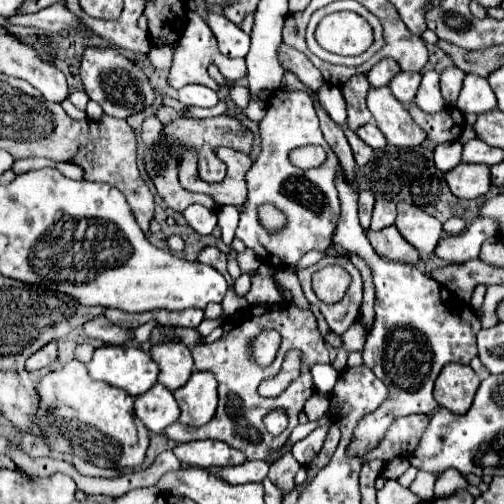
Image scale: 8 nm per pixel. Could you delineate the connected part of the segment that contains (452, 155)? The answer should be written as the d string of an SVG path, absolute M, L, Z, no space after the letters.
M446 142L446 144L438 144L434 148L434 164L442 172L452 170L460 162L462 162L462 144L458 144L458 142Z

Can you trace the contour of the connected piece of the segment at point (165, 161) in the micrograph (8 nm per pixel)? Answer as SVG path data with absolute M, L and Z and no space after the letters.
M220 114L214 118L204 118L204 120L192 120L192 118L178 118L172 120L168 124L164 124L162 128L162 138L160 142L156 142L154 146L146 148L144 152L144 166L146 172L150 176L150 180L154 182L160 198L176 212L182 212L186 206L190 204L202 204L208 210L216 210L218 206L214 204L214 198L204 196L204 194L182 190L178 184L178 160L182 158L182 154L186 150L194 150L198 154L198 174L200 178L208 180L208 182L220 182L226 176L226 165L216 156L216 148L220 146L230 146L238 152L250 154L252 152L252 144L254 144L254 134L252 130L248 130L238 118L228 116L228 114Z

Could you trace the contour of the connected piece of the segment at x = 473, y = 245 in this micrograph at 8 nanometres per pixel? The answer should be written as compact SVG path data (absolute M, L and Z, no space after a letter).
M476 218L466 232L440 238L434 250L434 256L450 264L462 264L462 262L474 260L478 258L482 242L494 236L496 230L498 230L498 222L488 220L488 218Z

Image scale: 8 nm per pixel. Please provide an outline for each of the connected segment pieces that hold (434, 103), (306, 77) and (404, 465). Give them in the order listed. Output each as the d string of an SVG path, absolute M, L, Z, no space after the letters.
M426 70L422 74L422 84L420 90L414 98L414 102L424 110L424 112L438 112L446 108L442 96L440 96L440 74L436 70Z
M282 44L280 50L278 50L278 60L280 60L282 68L294 72L294 74L296 74L308 88L312 88L314 92L324 84L322 74L314 68L314 64L312 64L302 52L298 52L298 50L288 48L286 44Z
M396 458L396 460L392 460L392 462L388 462L386 464L386 468L384 468L384 476L386 478L400 478L406 470L408 470L408 466L410 466L410 462L406 460L406 458Z

